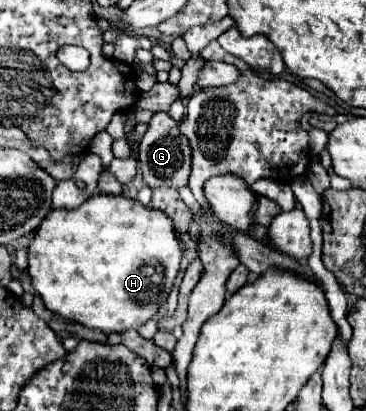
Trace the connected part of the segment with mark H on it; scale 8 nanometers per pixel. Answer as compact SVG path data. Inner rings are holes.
M95 194L79 208L51 210L29 244L27 272L33 288L39 292L51 312L65 320L73 320L87 328L97 328L109 334L139 328L159 312L175 282L183 274L181 258L183 246L179 244L173 220L165 212L143 206L141 202L121 194Z

